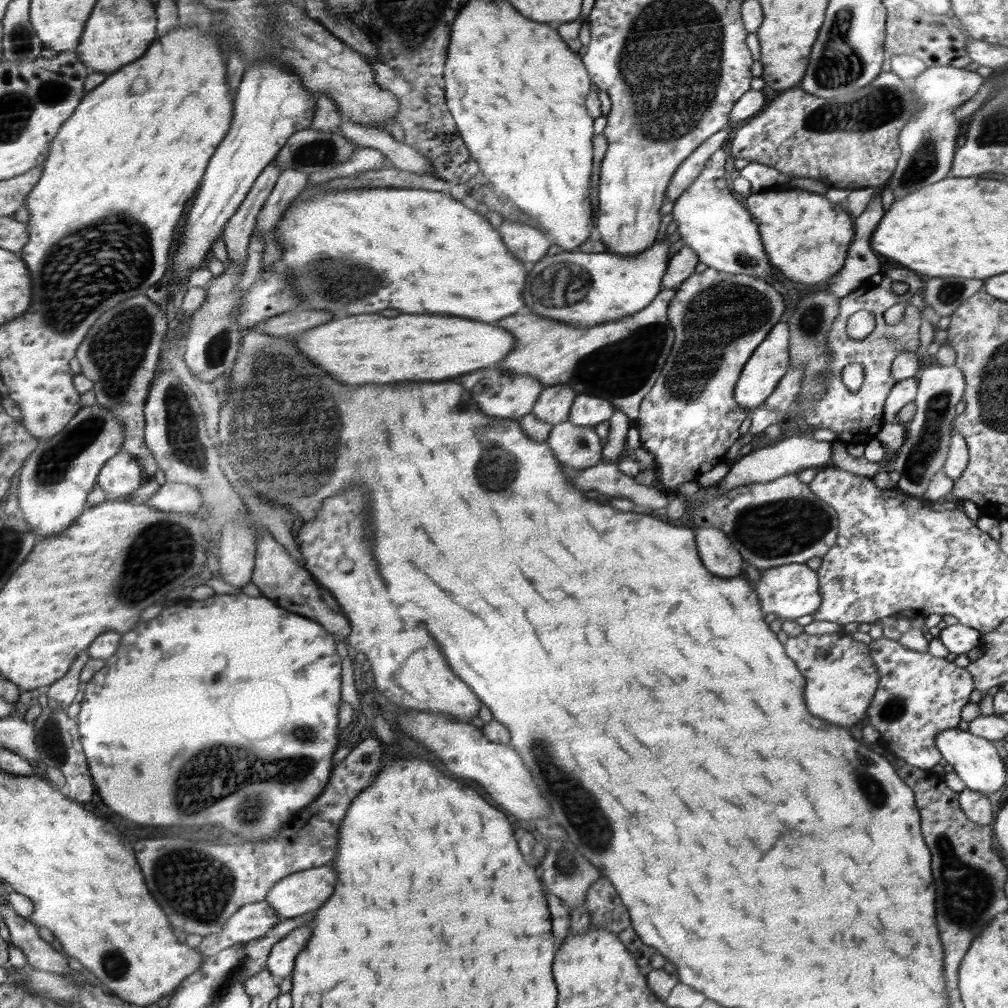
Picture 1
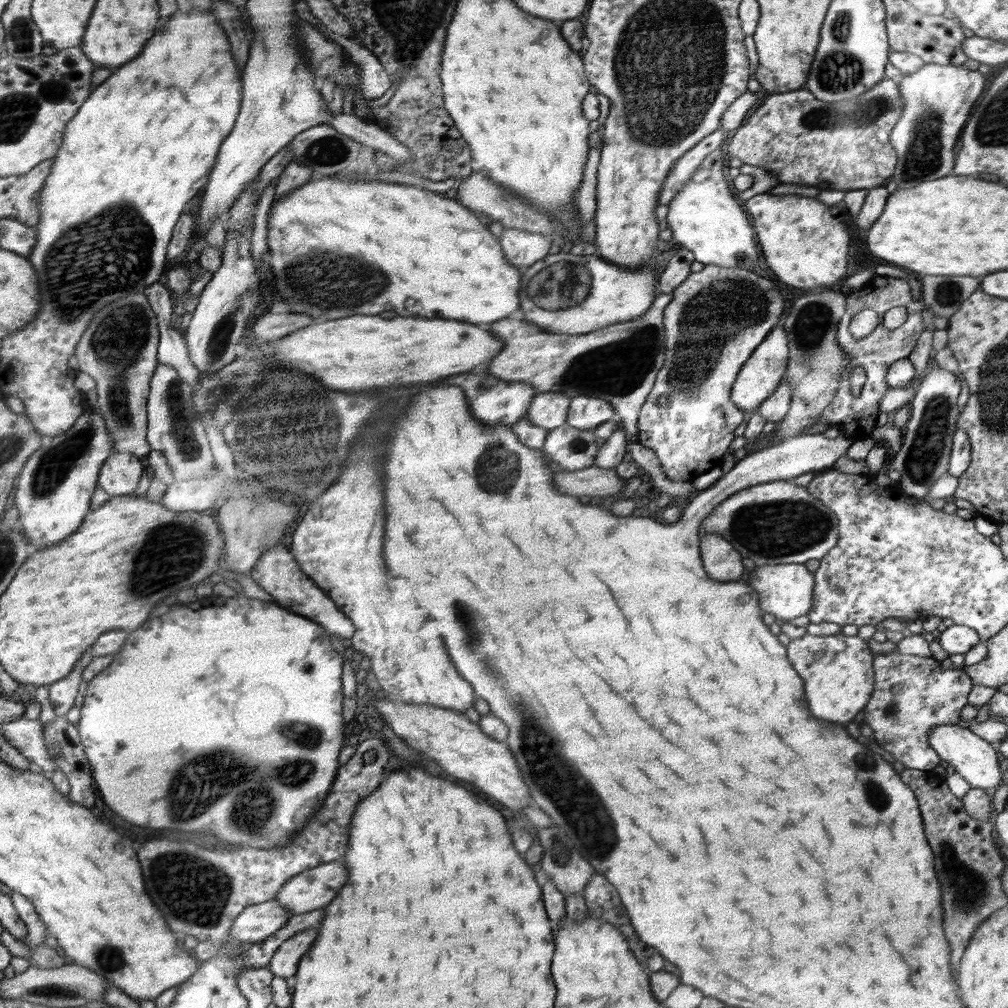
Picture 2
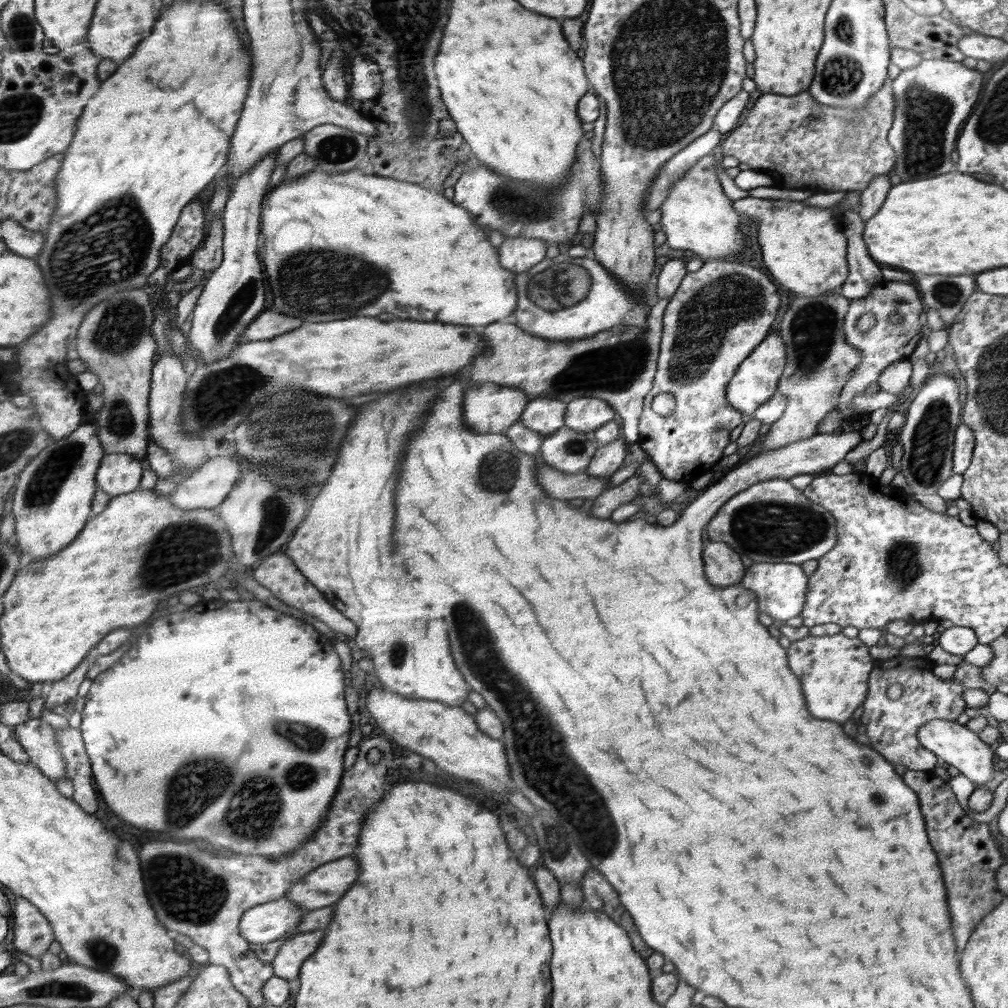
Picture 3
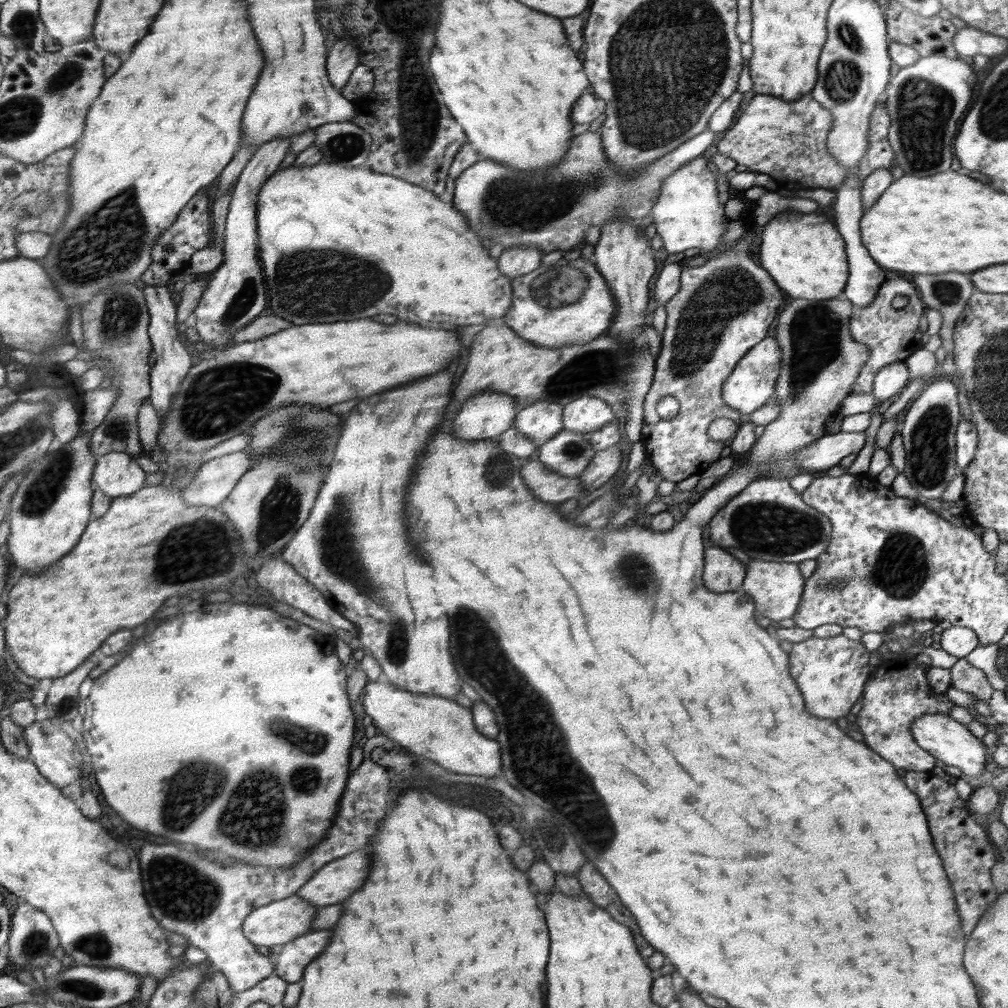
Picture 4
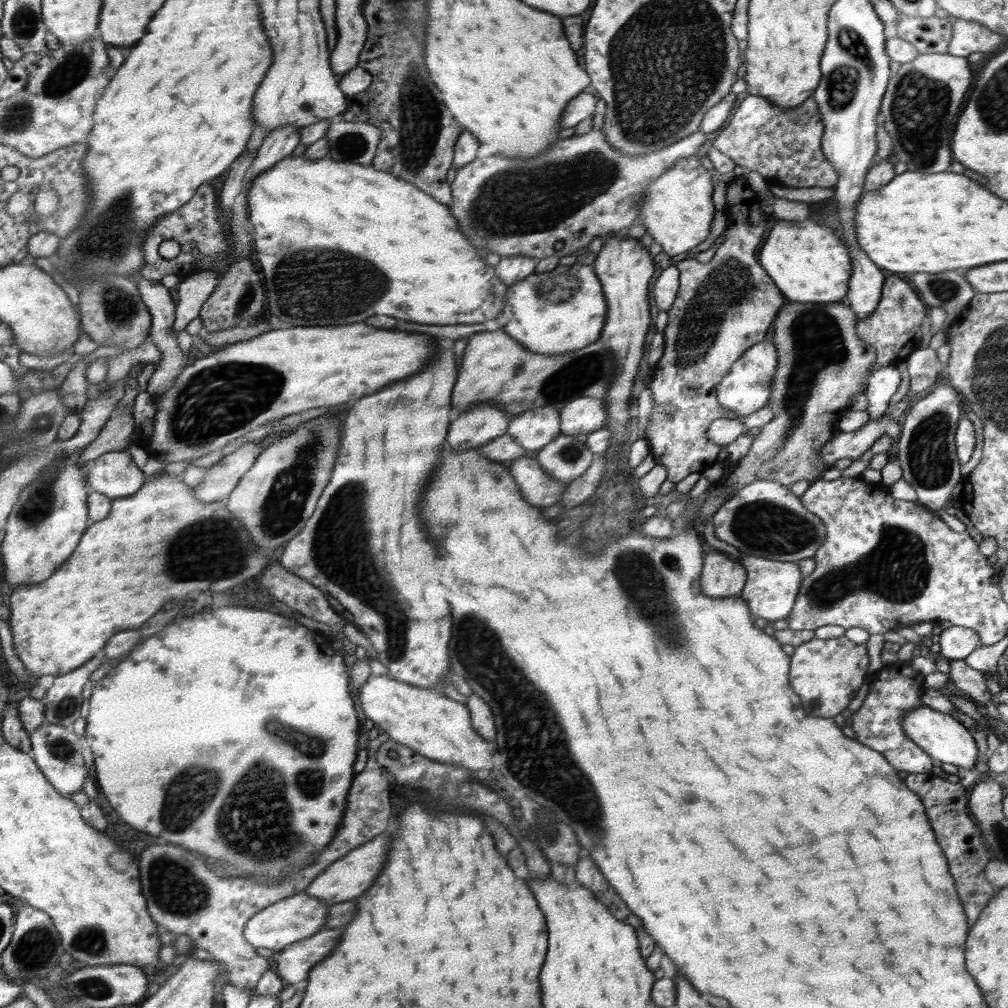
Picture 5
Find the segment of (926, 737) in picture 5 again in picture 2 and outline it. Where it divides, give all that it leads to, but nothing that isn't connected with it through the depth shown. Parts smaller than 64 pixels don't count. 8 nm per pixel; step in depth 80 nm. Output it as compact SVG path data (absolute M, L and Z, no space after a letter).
M936 725L928 733L928 744L938 753L942 760L954 766L955 772L965 778L974 788L998 788L1002 782L1002 773L998 764L998 752L992 743L980 738L970 728L956 725Z

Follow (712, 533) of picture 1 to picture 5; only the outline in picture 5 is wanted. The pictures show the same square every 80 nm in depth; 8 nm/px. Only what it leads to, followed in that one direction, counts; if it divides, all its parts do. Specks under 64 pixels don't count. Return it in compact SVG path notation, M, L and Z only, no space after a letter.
M716 550L706 554L700 577L701 591L712 598L739 596L747 570L733 557Z

